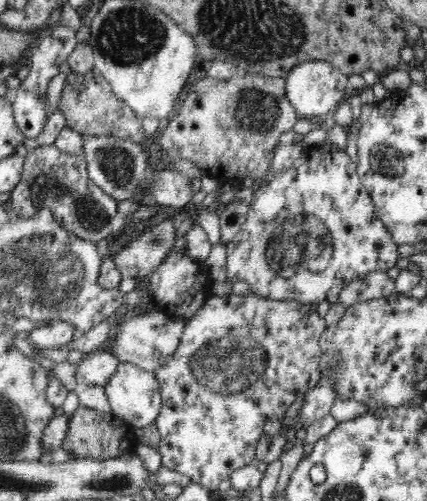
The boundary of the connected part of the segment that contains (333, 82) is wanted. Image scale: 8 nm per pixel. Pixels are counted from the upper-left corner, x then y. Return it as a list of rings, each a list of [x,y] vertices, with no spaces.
[[[322,60],[304,61],[288,71],[285,77],[286,97],[298,115],[326,116],[330,111],[335,112],[342,103],[348,88],[347,75],[331,63]]]

